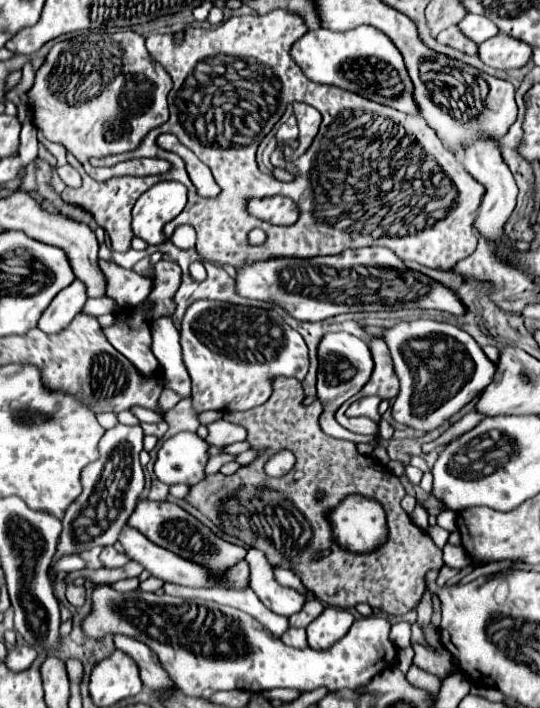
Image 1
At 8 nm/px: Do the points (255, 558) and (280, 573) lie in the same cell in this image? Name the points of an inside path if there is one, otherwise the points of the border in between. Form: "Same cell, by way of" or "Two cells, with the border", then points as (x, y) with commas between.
Two cells, with the border (274, 569), (275, 580), (281, 586), (292, 588), (293, 590), (296, 590), (296, 592), (299, 592), (299, 594), (308, 597)

